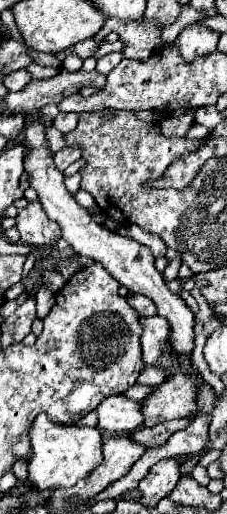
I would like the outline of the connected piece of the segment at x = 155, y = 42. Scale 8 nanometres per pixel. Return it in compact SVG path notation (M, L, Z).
M106 19L104 27L96 33L94 41L102 41L110 31L116 31L120 35L120 39L126 43L126 49L132 53L136 53L136 59L144 59L148 55L152 55L152 49L160 47L160 27L156 27L154 23L142 23L138 21L130 21L130 23L120 23L116 19Z

